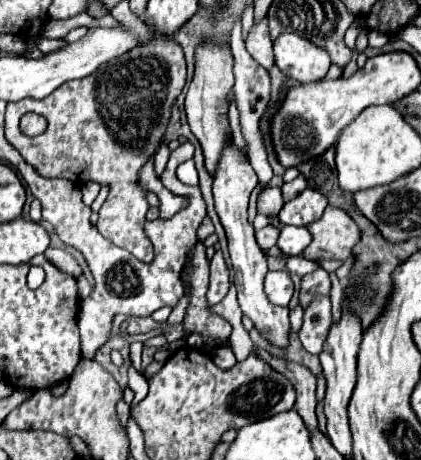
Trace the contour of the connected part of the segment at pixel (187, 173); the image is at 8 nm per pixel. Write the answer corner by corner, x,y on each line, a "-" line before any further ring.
186,160
178,166
176,170
178,174
178,180
182,184
190,184
190,186
196,186
198,184
198,174
196,174
196,168
194,168
194,160

